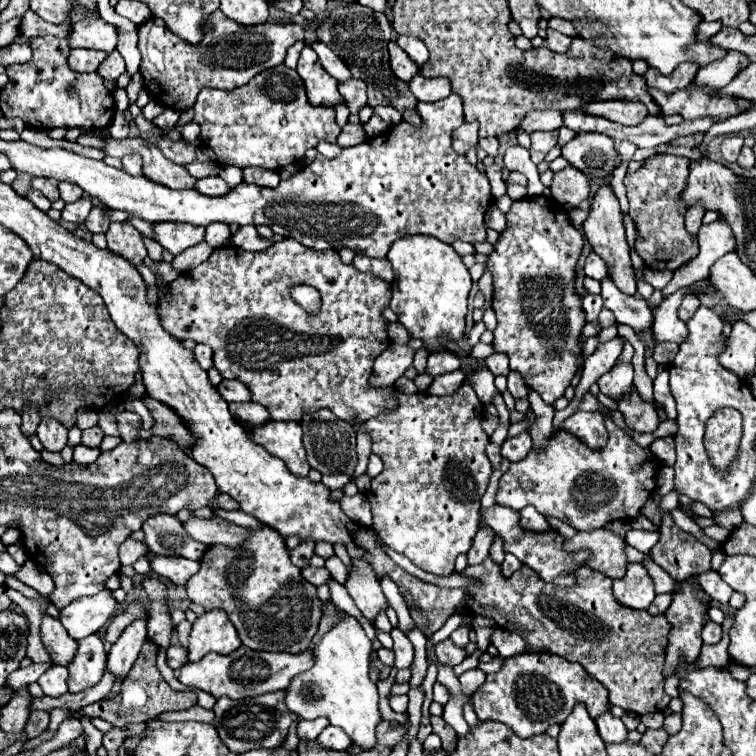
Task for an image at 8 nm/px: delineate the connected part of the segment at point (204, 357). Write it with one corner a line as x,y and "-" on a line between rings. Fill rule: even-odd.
198,344
196,348
194,348
194,354
196,354
196,362
204,368
204,370
210,370
212,368
212,348
208,348
208,346
204,346
204,344

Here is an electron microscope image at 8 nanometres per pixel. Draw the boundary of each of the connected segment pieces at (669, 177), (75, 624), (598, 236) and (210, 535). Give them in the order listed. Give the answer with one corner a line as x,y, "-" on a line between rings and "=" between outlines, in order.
656,154
652,158
648,158
640,170
636,170
634,174
626,174
626,178
624,178
628,204
630,204
630,216
634,218
636,228
638,228
634,252
644,260
646,268
650,268
650,270
672,270
674,272
676,268
684,266
688,260
696,258
696,252
698,252
696,238
692,234
688,234
684,228
686,210
684,210
684,202
680,200
680,192
684,190
684,184
688,180
688,172
690,172
690,160
688,158
=
102,590
96,596
86,596
68,604
60,610
60,622
74,640
82,640
96,634
112,616
118,602
112,598
110,590
=
602,186
598,190
598,194
592,200
590,206
590,216
586,218
586,222
582,224
584,234
592,246
592,250
604,258
606,268
608,268
608,276
612,278
612,282
624,292
624,294
634,294
636,292
636,280
634,280
634,270
632,270
632,262
630,262
630,246
624,234
624,224
622,224
622,212
620,212
620,204
616,200
616,196
612,194
610,186
=
218,516
210,518
210,520
200,520
200,518
190,518
184,524
184,530
198,542
206,544
206,546
214,546
214,544
224,544
228,548
236,548
242,542
246,542
252,532
248,528
236,526
228,520
222,520

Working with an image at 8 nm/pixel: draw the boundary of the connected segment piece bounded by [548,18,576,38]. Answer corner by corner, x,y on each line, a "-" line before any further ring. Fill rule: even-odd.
552,18
552,20
548,20
548,26
558,30
558,32
562,32
562,34
568,34
568,36
576,38
576,30
572,28
572,22
566,22
566,20
560,20
560,18

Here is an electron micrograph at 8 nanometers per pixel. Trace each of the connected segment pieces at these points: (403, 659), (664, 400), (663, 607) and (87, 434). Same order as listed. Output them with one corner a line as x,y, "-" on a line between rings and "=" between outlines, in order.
394,628
392,632
390,632
390,636
392,636
392,640
394,640
394,654
396,654
396,668
400,670
400,668
410,668
410,664
412,664
412,658
414,658
414,650
412,650
412,642
398,630
398,628
=
658,366
658,378
654,380
654,400
666,412
666,418
676,418
676,406
670,394
668,370
666,366
=
660,594
660,596
656,596
654,602
650,604
648,612
650,612
650,614
664,614
664,612
668,610
670,602
672,602
672,594
=
98,426
96,428
88,428
88,430
82,432
82,444
90,446
90,448
98,448
102,438
104,438
104,432

